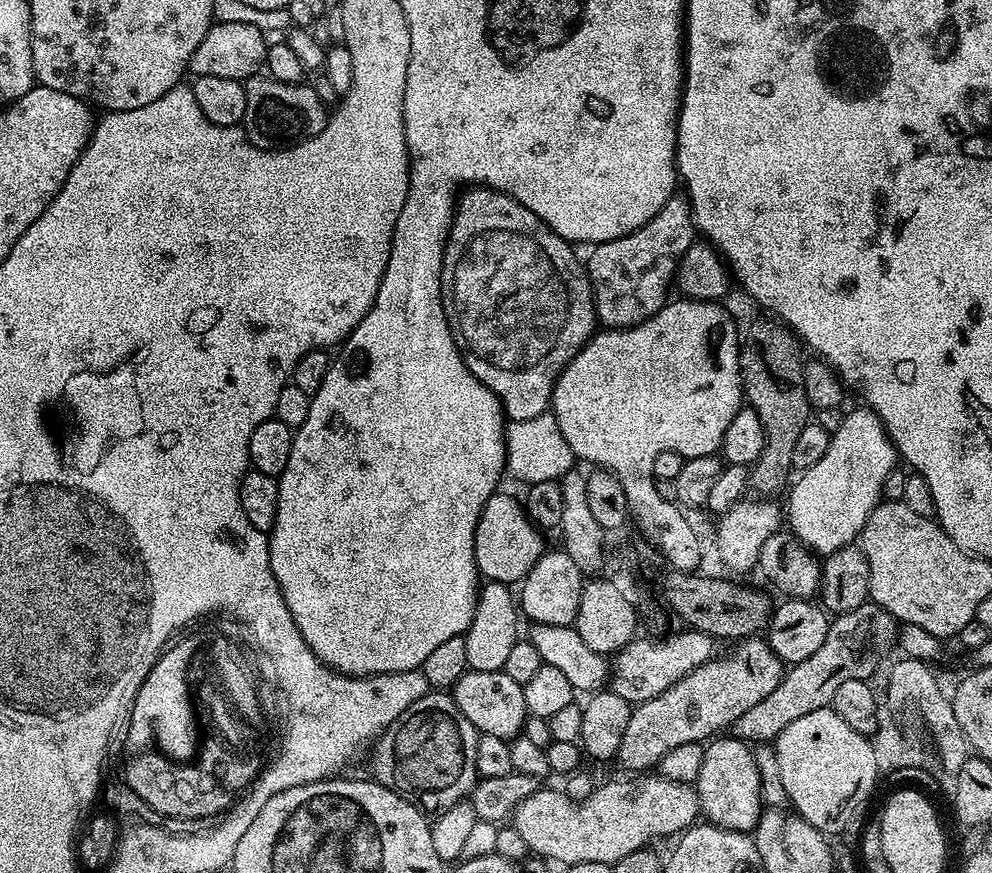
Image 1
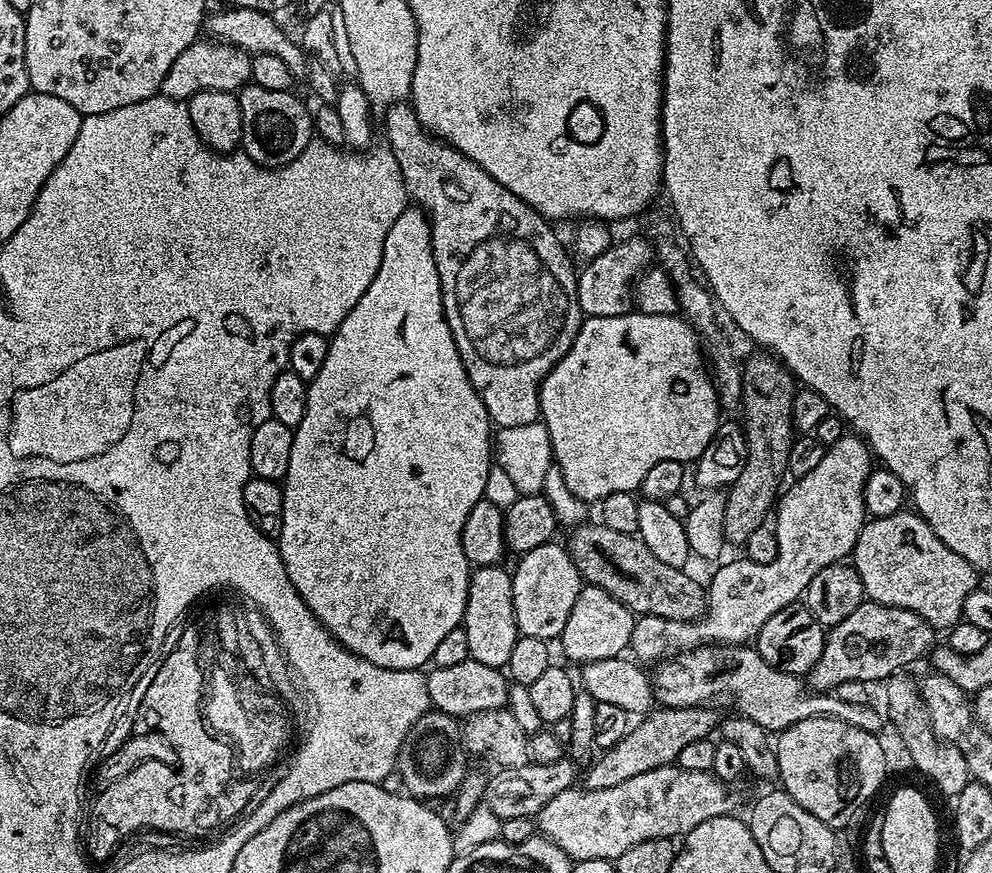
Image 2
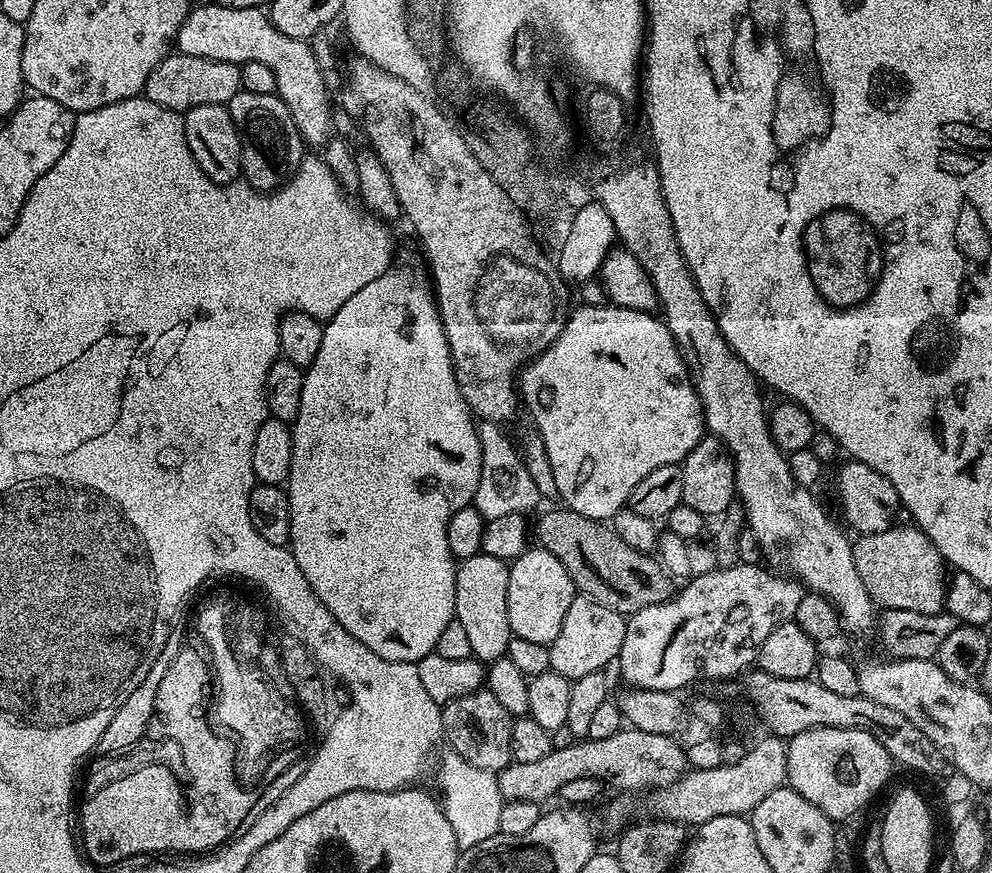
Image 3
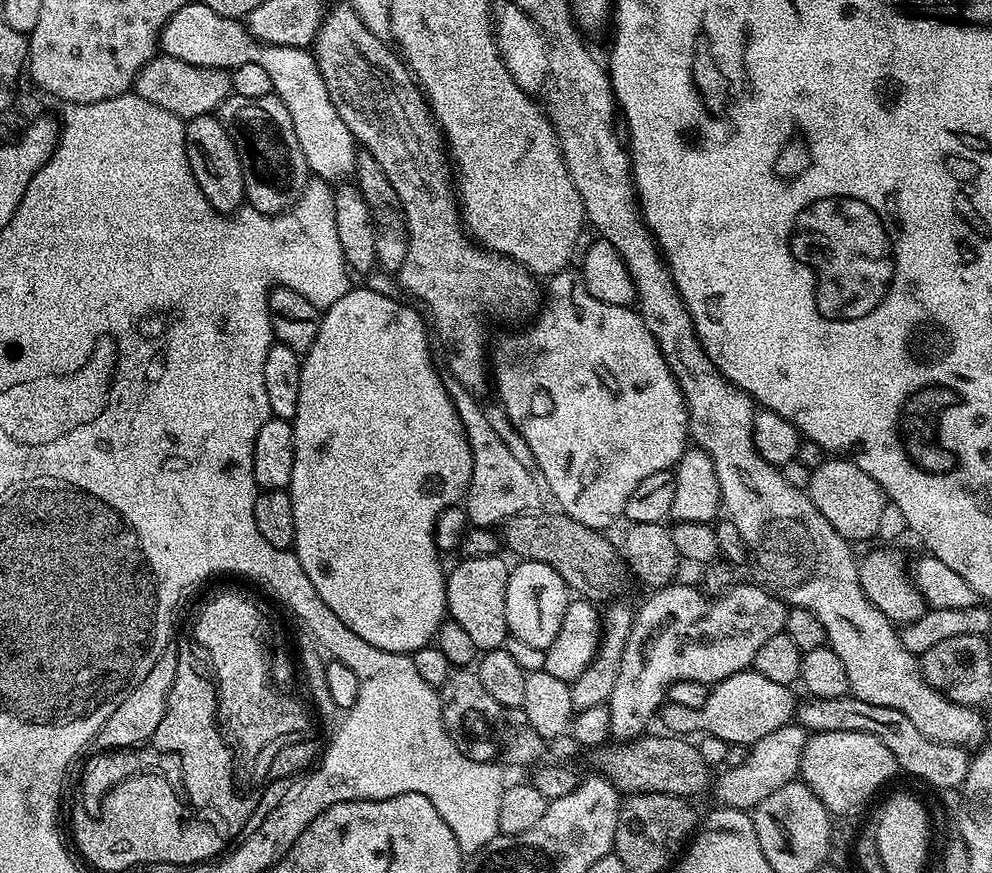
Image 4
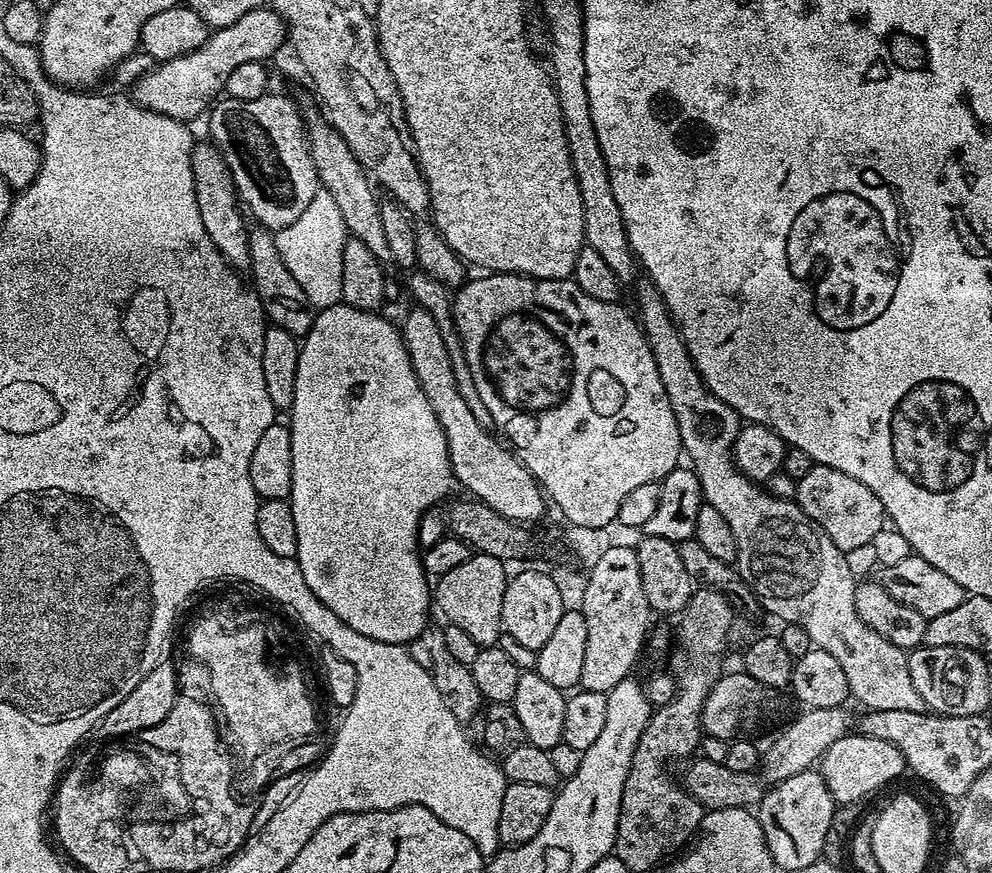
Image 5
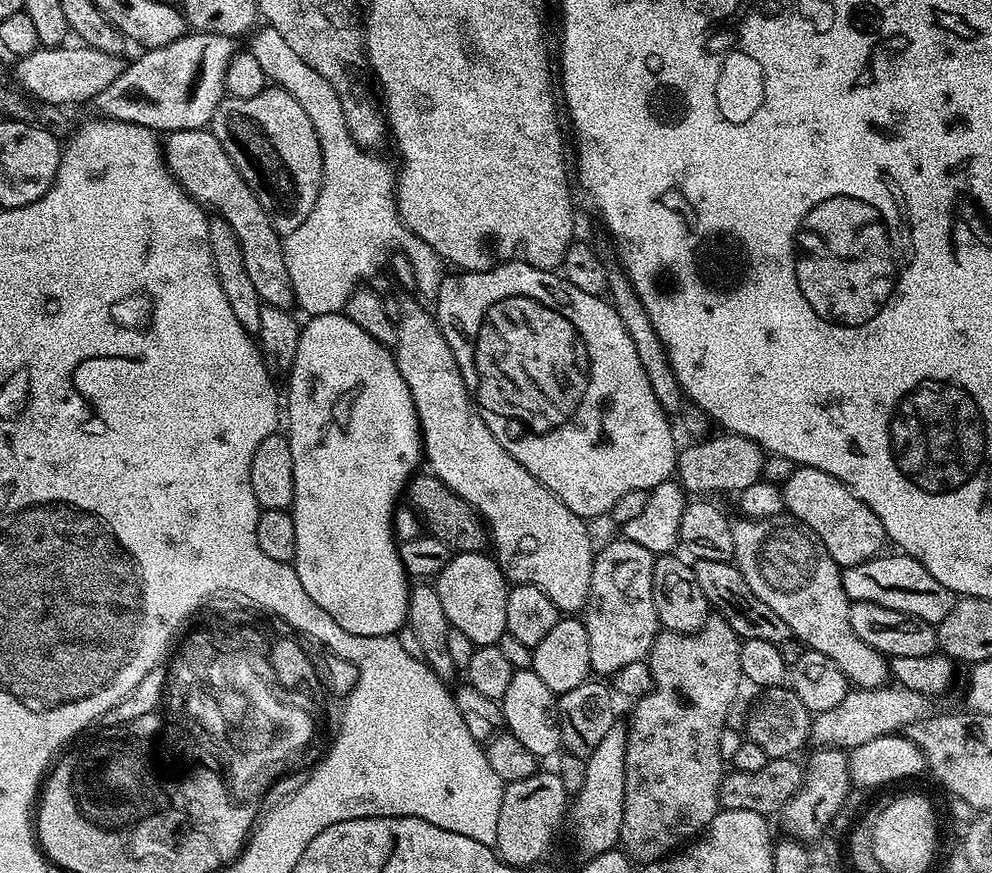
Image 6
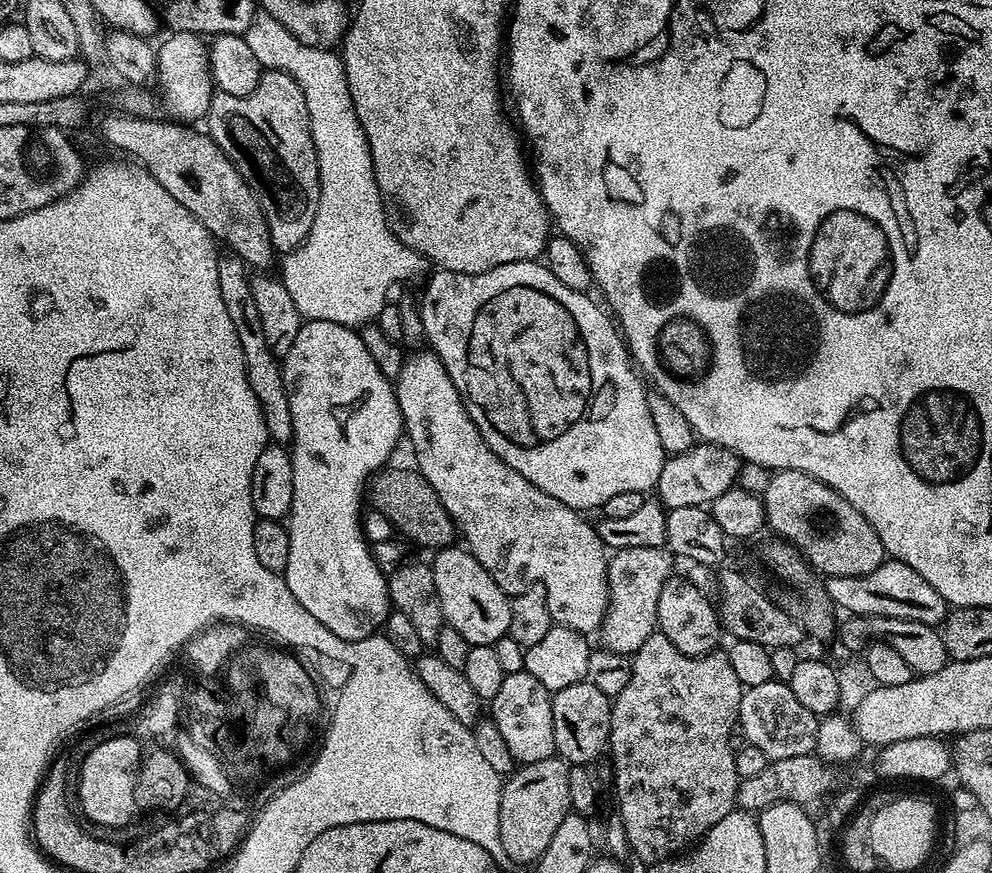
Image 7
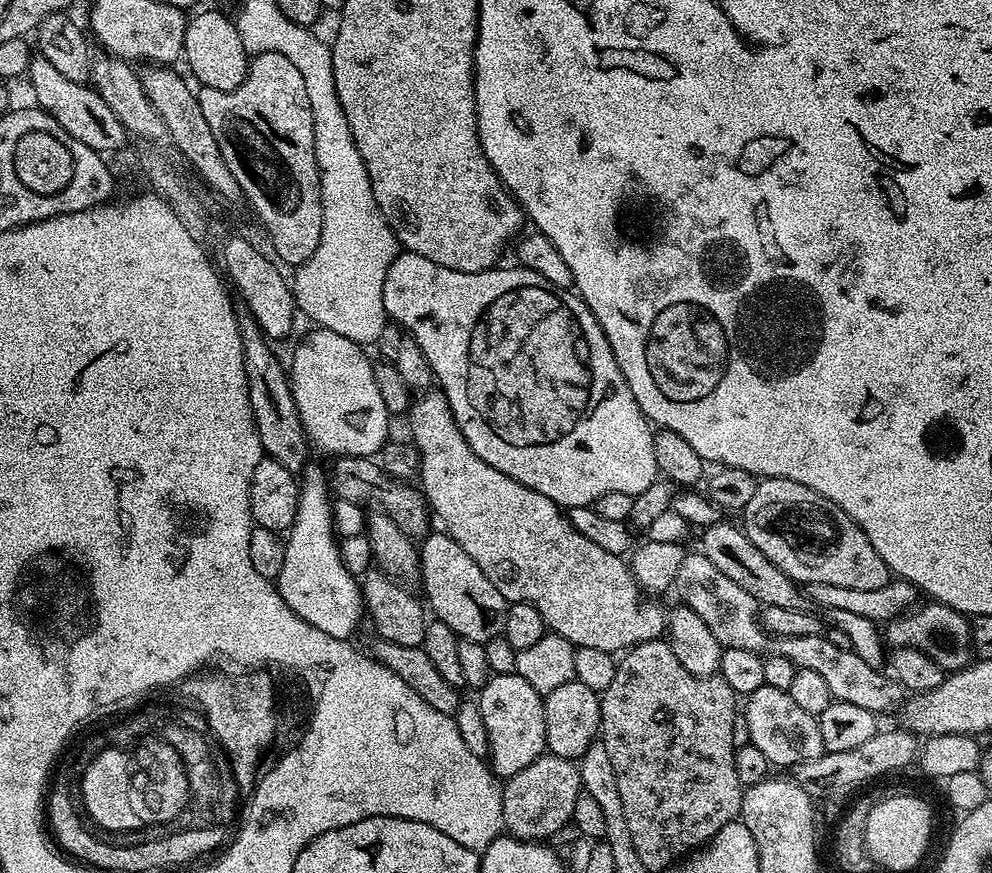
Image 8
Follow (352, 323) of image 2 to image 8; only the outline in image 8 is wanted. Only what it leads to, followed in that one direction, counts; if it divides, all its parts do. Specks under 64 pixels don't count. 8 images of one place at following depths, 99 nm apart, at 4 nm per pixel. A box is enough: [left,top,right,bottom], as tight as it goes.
[278,327,390,640]

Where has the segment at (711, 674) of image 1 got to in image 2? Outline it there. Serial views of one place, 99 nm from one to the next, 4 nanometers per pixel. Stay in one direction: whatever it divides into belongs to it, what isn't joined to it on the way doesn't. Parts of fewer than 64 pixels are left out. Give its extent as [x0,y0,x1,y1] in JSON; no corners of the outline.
[582,706,718,790]

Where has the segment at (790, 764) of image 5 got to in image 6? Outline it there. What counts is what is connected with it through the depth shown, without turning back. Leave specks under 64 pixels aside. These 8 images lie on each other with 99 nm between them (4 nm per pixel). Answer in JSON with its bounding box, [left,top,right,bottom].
[810,686,929,750]

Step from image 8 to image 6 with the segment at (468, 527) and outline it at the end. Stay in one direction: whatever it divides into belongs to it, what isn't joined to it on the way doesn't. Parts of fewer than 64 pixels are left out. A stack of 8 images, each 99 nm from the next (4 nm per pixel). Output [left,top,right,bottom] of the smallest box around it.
[394,295,594,614]

